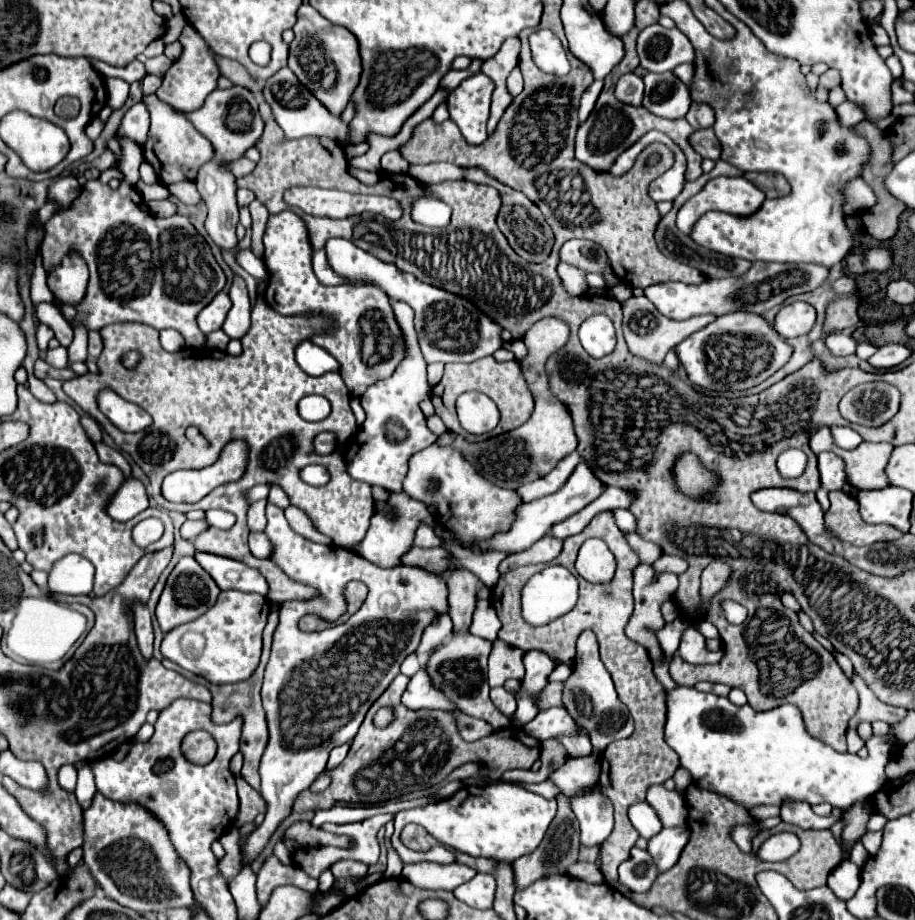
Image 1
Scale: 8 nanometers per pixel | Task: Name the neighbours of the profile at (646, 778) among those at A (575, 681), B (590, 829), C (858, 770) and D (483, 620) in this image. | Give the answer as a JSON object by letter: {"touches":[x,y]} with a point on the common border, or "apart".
{"A":{"touches":[611,680]},"B":{"touches":[612,811]},"C":{"touches":[664,730]},"D":{"touches":[496,616]}}

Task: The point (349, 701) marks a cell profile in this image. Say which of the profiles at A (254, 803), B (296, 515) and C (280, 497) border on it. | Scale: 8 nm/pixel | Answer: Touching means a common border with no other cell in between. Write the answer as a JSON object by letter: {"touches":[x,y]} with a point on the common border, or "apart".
{"A":{"touches":[264,799]},"B":{"touches":[300,534]},"C":{"touches":[275,506]}}

